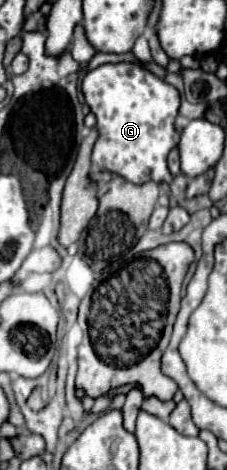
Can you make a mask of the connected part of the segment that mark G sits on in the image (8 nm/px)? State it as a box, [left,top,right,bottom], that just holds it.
[82,61,180,185]

